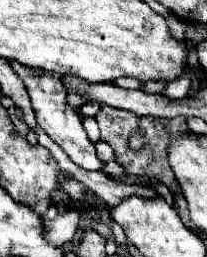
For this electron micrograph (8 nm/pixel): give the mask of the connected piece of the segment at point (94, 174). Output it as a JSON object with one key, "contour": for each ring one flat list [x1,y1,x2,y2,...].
{"contour":[[22,109,22,115,24,115,24,123,36,133,38,137,38,143,42,147,46,147,50,151,50,155,56,159,56,163,60,165,62,173,66,177,72,177,76,181,80,181,82,185,86,185,94,195,98,195,104,203,108,203,110,207,118,205,122,199,130,197,130,195,140,195,140,197,154,197,156,191,150,189,150,187,142,187,142,185,126,185,126,183,120,183,120,181,114,181,110,177,106,177,104,173,100,171,86,171,86,169,80,169,78,165,74,165,74,161,70,161,70,157,66,153,62,153,62,149,38,127,36,123,36,117,34,117,34,111,32,109]]}

